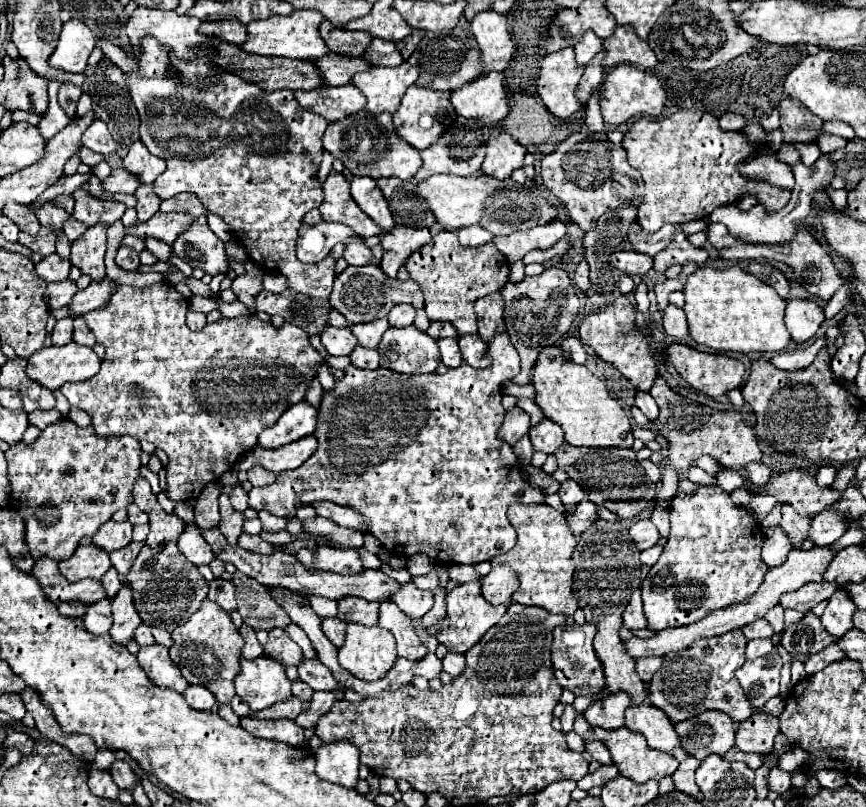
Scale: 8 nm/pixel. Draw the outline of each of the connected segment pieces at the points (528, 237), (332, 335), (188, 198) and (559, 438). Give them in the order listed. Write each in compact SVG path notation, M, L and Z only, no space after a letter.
M551 220L547 224L529 230L519 230L507 236L495 236L493 244L509 262L517 262L531 250L551 248L563 236L565 236L565 224L559 220Z
M329 326L325 332L321 332L321 344L331 356L349 356L357 346L357 336L353 336L351 326Z
M177 194L169 200L161 202L161 212L189 212L189 214L205 214L203 204L199 204L197 196L193 194Z
M543 418L537 426L529 430L529 438L533 442L533 448L545 454L553 454L563 444L563 432L561 426L553 420Z

